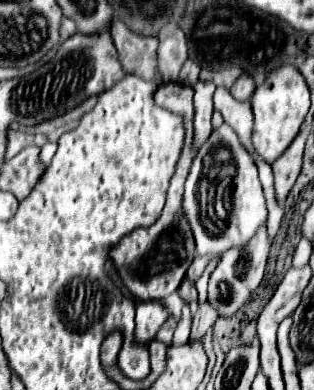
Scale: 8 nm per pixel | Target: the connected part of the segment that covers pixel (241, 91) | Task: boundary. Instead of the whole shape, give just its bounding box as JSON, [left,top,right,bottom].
[232,73,254,101]

